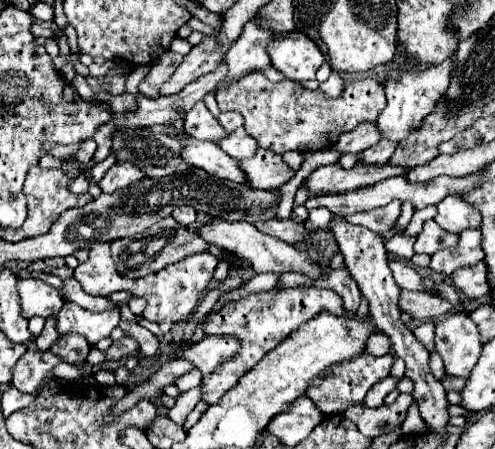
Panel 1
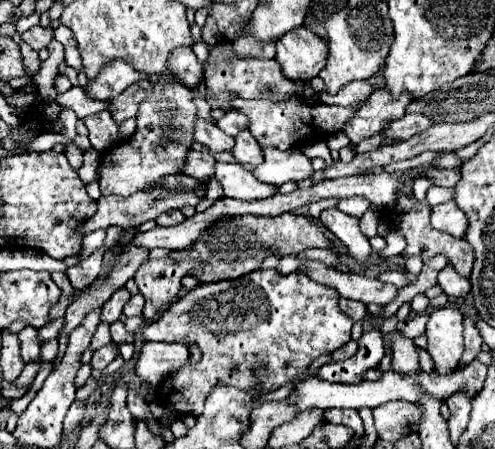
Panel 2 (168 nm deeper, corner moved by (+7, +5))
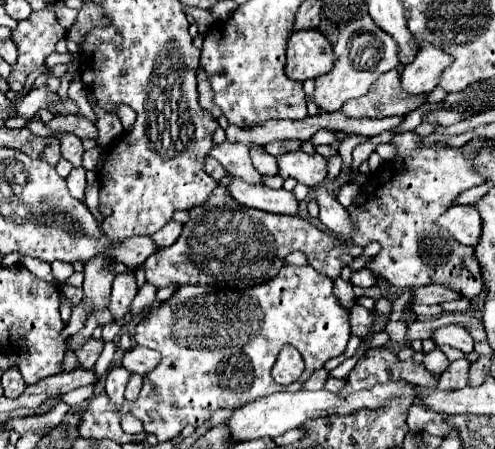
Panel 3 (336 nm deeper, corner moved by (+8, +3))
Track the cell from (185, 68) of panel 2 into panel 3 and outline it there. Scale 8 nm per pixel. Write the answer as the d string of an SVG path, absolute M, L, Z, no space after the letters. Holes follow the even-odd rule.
M198 70L198 96L200 96L200 106L210 112L214 118L218 118L222 112L220 108L212 102L212 90L210 90L210 82L208 76L204 74L204 70Z

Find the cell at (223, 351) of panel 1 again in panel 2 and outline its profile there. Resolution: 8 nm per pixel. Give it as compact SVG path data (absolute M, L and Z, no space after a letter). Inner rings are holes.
M145 342L139 350L135 374L147 384L157 384L159 378L165 378L175 368L181 368L187 362L187 348L183 344L163 344L163 342Z

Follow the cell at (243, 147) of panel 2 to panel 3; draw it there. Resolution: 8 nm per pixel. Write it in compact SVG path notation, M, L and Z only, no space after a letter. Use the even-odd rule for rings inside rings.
M250 144L250 156L252 156L254 168L260 174L276 174L276 160L264 148L260 148L258 144Z

